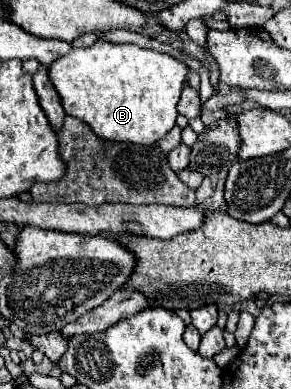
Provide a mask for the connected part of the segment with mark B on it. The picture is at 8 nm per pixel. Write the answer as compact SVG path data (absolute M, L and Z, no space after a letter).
M95 42L87 48L73 48L67 56L55 60L49 66L49 76L55 90L61 96L61 104L69 116L75 116L87 122L99 138L115 140L115 142L133 142L133 144L155 144L161 140L177 120L177 102L181 92L187 84L187 64L151 50L141 48L135 44L109 44L109 42Z

